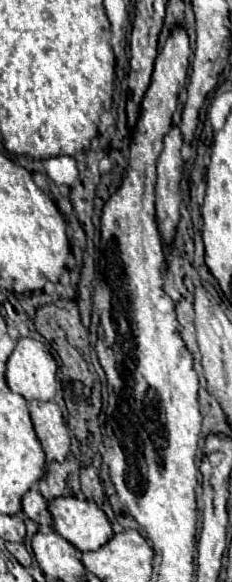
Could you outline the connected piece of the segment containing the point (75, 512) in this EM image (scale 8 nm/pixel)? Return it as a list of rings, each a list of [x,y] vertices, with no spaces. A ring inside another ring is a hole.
[[[58,497],[48,505],[54,529],[78,551],[96,551],[114,535],[106,513],[94,501],[76,497]]]

